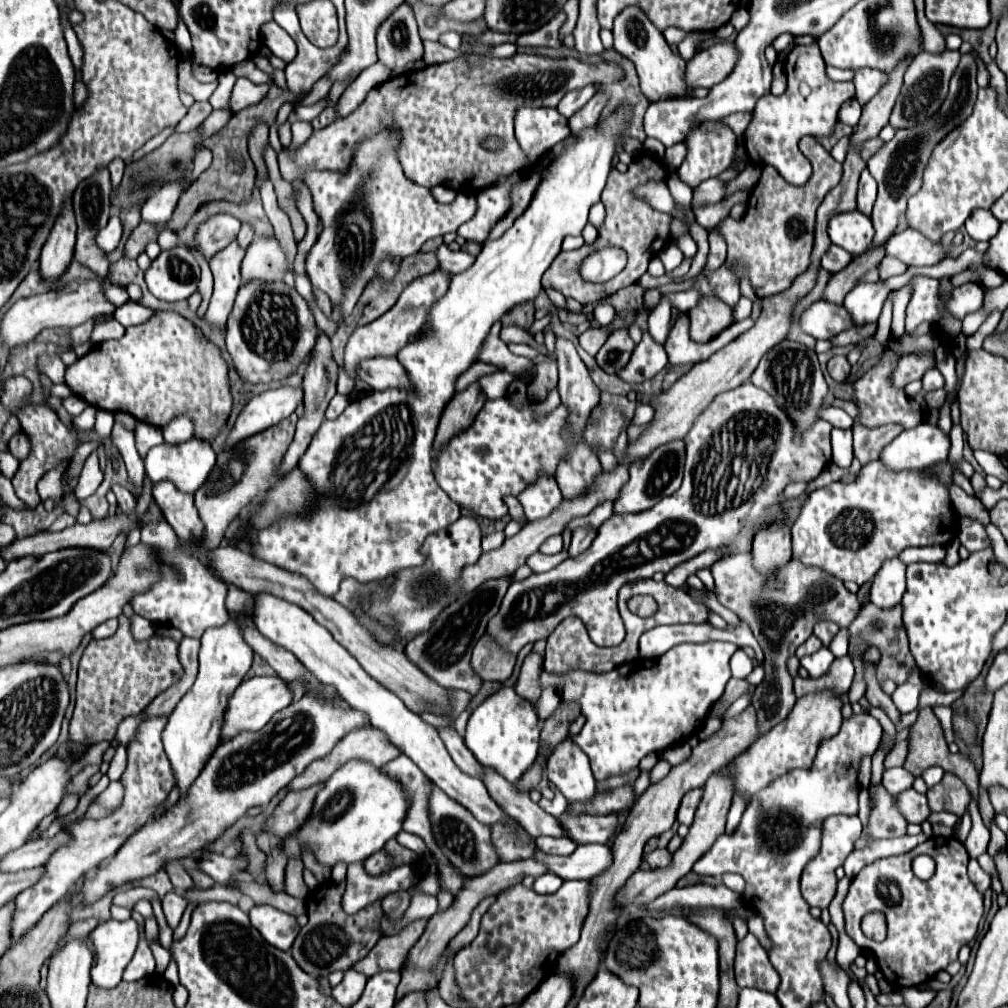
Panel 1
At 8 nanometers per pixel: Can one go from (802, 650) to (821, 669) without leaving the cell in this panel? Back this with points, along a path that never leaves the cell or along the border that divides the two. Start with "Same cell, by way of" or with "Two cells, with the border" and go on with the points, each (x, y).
Two cells, with the border (800, 660), (803, 657), (816, 653), (819, 649), (822, 649), (824, 646)

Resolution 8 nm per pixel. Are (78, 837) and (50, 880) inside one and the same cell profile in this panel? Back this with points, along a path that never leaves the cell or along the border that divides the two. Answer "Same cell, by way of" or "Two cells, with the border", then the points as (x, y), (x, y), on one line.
Same cell, by way of (68, 861)

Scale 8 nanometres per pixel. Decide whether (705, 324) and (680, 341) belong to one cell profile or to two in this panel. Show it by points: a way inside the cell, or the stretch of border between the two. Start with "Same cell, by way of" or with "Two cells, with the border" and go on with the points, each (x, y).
Two cells, with the border (687, 313), (690, 321), (691, 339), (700, 344), (714, 339), (732, 324)

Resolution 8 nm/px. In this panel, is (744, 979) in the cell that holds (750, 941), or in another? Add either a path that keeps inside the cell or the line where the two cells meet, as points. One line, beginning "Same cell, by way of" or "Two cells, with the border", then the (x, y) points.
Same cell, by way of (746, 960)

